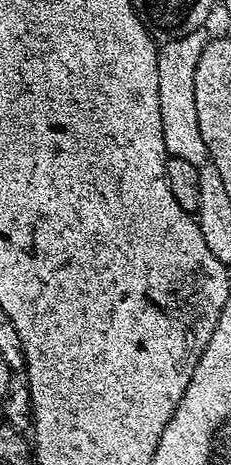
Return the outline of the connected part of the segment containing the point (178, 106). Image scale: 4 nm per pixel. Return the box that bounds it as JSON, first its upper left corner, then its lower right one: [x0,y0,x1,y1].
[157,28,209,165]

